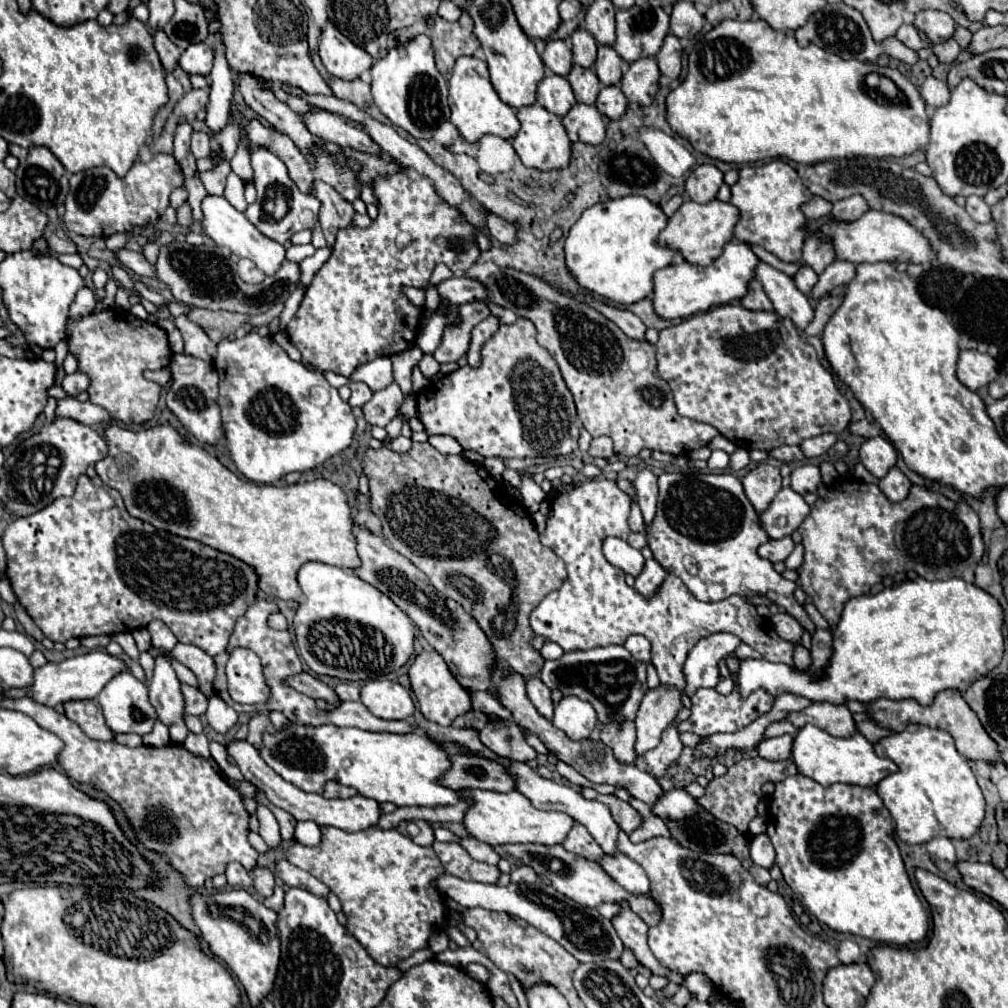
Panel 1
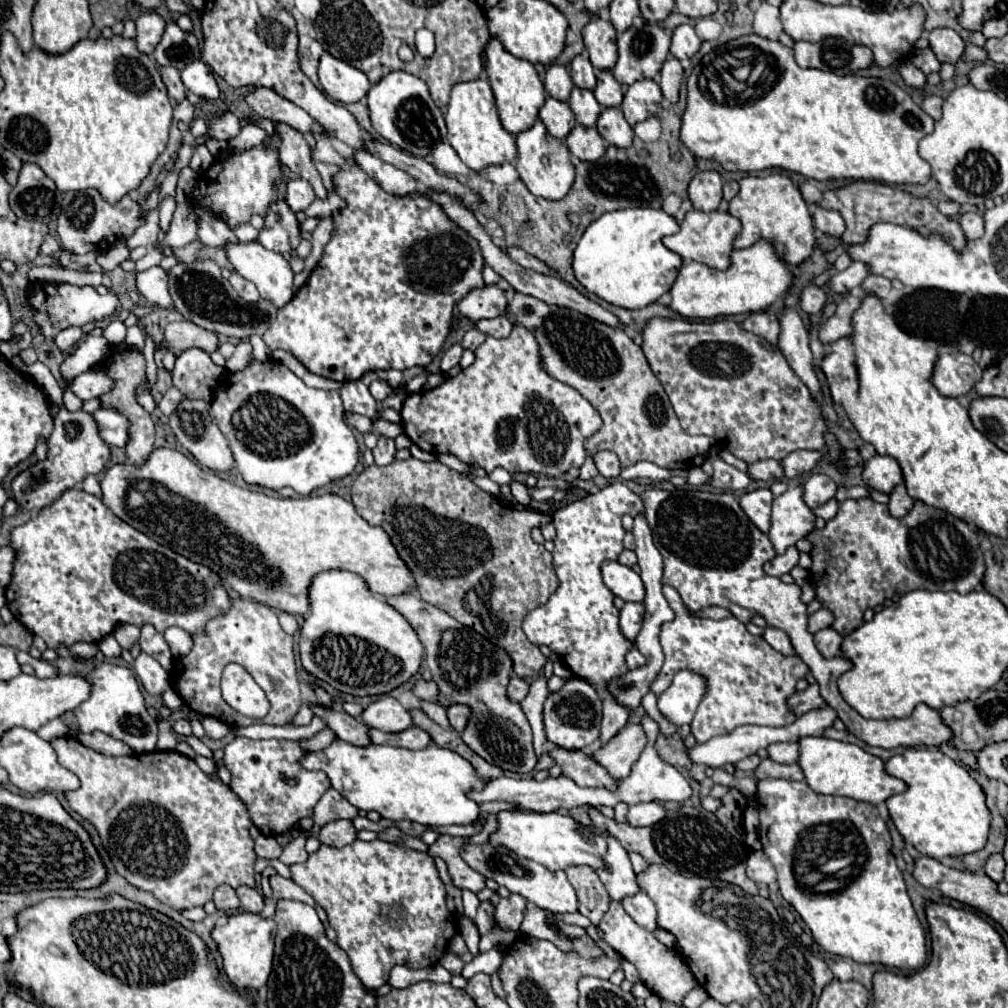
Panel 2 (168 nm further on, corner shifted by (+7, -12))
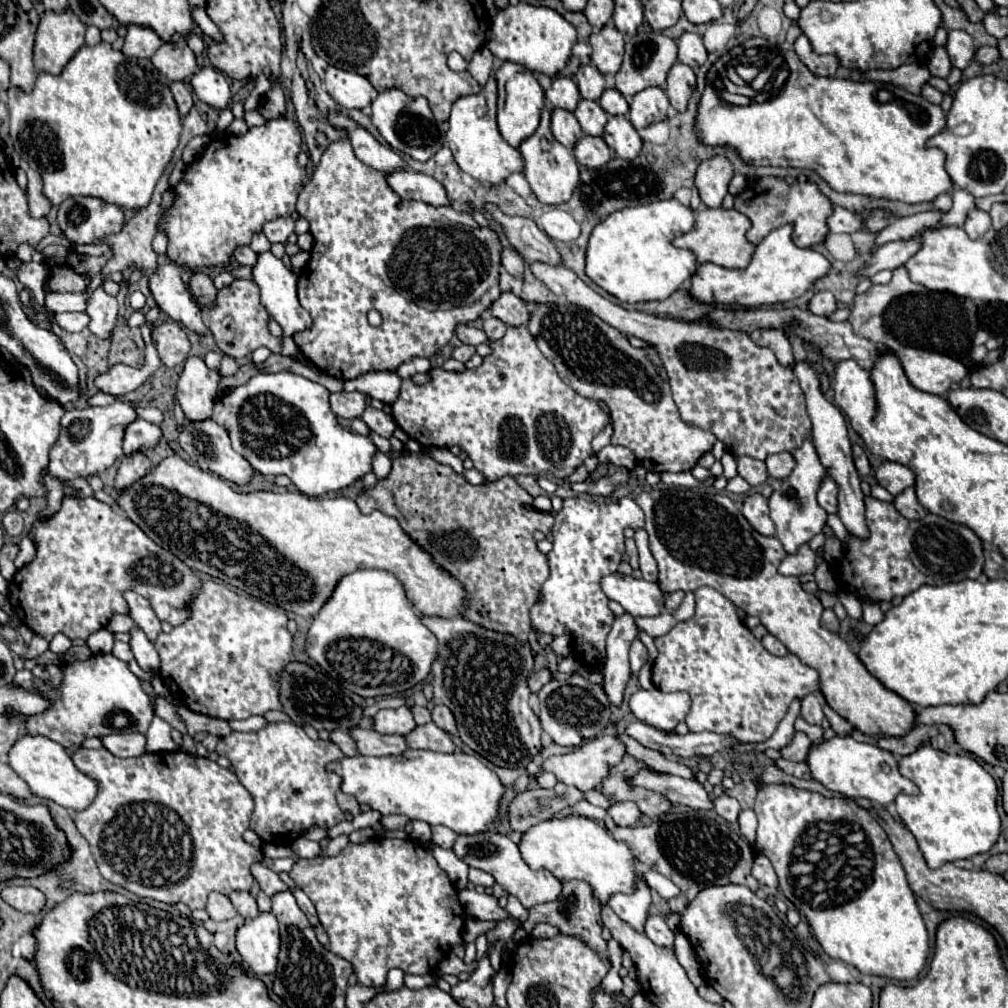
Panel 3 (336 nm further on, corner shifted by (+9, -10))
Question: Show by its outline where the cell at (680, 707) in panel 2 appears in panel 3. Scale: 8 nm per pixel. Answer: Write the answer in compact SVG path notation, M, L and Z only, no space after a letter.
M640 689L630 699L632 713L640 721L662 731L674 731L674 727L686 719L690 705L692 705L692 699L684 691L662 693L658 689L652 689L652 691Z

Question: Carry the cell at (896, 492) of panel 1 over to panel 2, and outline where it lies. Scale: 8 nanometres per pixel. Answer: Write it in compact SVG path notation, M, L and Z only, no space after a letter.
M900 483L890 495L890 503L888 503L890 515L892 517L904 517L904 515L908 515L908 511L912 507L914 507L914 499L906 493L906 487Z

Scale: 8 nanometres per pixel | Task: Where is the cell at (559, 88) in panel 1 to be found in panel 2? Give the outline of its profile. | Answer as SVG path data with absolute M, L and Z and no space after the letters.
M548 97L540 109L540 121L546 125L550 135L556 135L556 139L566 139L572 127L576 127L576 117L572 115L568 103L552 97Z

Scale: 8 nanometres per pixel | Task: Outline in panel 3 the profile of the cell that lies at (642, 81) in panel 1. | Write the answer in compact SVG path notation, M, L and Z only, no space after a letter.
M646 87L644 91L640 91L632 97L628 119L632 121L632 125L636 129L642 129L642 127L648 127L650 123L666 119L668 107L670 107L670 103L668 103L664 89Z

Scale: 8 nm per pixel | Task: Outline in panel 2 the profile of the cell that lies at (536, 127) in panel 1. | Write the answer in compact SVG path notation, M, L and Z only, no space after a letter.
M540 119L534 123L534 127L520 133L516 137L516 143L518 143L516 169L520 173L520 179L530 189L530 193L534 193L536 197L542 197L542 199L550 199L550 201L564 199L564 195L570 191L570 187L574 183L574 165L570 161L570 151L566 147L566 143L552 137Z

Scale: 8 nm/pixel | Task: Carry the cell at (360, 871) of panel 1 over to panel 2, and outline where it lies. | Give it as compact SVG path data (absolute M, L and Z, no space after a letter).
M374 839L370 843L366 841L354 841L350 843L348 847L324 847L320 845L320 849L316 853L312 853L308 857L308 861L304 863L296 863L296 865L290 865L290 871L292 871L292 879L308 893L314 897L314 901L326 911L328 915L328 923L330 927L336 931L336 945L340 949L344 949L350 957L350 963L352 963L352 969L356 973L356 977L362 981L362 985L366 989L378 989L382 987L386 981L388 981L388 975L390 975L390 969L394 965L404 965L404 967L410 967L410 969L424 969L428 965L434 965L436 961L440 961L440 957L446 953L448 949L448 943L450 939L456 935L456 925L454 925L454 915L452 911L446 907L446 889L444 889L444 883L440 881L438 877L438 871L436 871L436 865L434 865L434 859L428 855L428 853L422 853L422 851L414 851L414 849L408 849L408 847L402 847L402 845L396 845L396 843L388 843L388 841L382 841L382 839Z

